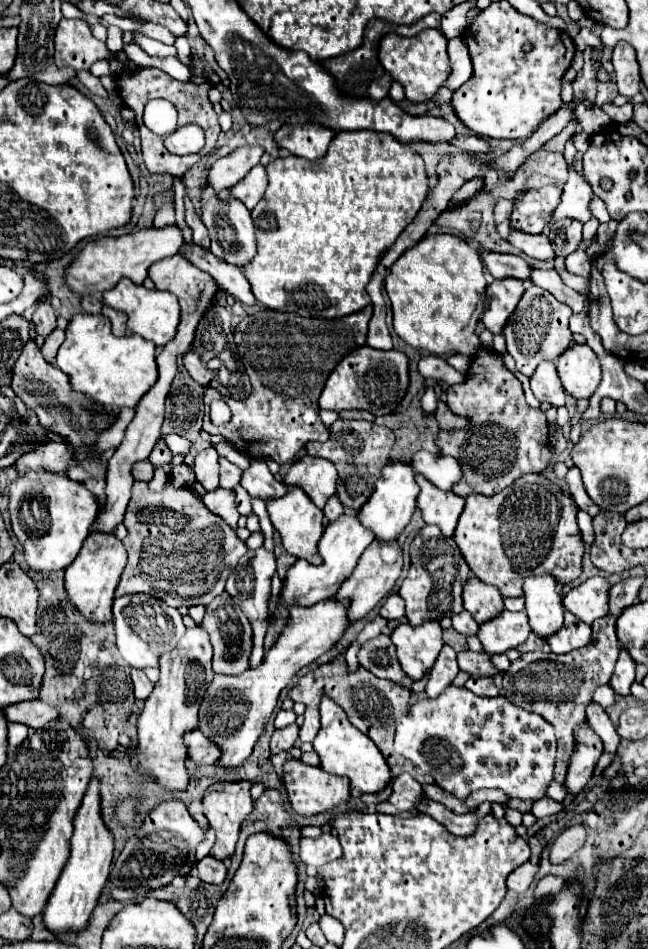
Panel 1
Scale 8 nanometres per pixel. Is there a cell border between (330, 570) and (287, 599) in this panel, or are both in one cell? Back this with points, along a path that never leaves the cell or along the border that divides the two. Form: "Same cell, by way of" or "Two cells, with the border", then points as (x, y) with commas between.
Same cell, by way of (304, 577)

